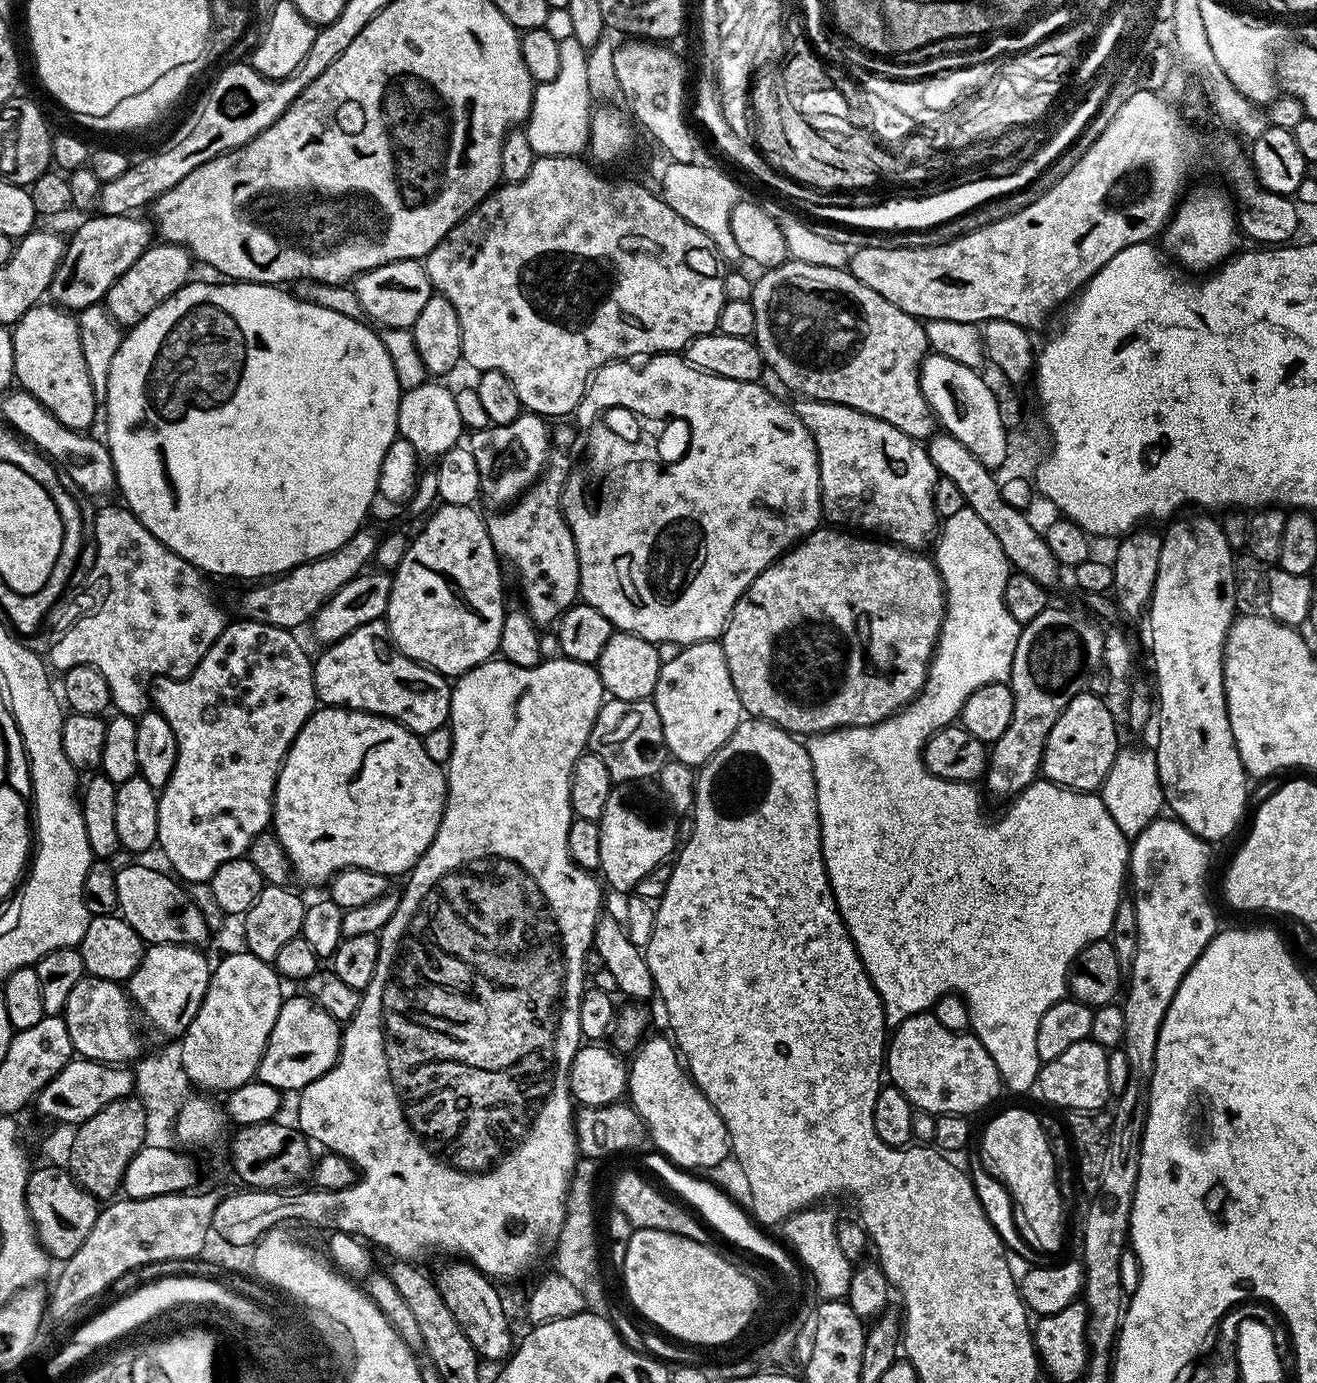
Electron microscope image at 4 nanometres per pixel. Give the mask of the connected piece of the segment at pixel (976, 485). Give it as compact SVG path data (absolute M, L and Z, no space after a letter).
M947 434L933 435L927 441L926 447L930 462L937 473L950 478L950 482L958 485L966 507L974 510L974 514L978 514L978 518L982 518L982 522L986 522L986 526L994 530L994 538L998 538L1009 565L1015 571L1034 578L1043 588L1055 589L1056 579L1059 578L1060 572L1062 573L1062 565L1056 561L1054 554L1050 554L1050 546L1046 546L1041 529L1036 529L1024 517L1027 515L1021 509L1010 506L1010 502L1002 498L1001 481L992 477L995 476L993 469L982 466L982 462L978 462L978 458L974 458L974 454L970 454L970 450L966 450L966 446L958 442L958 438Z

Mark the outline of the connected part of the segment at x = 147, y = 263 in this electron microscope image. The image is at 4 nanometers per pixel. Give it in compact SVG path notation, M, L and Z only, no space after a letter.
M153 243L140 255L138 262L134 262L134 266L126 270L126 274L122 274L122 278L118 278L118 282L114 282L114 286L108 288L102 303L117 324L136 324L142 318L146 318L150 310L166 302L166 298L170 298L179 288L189 283L191 276L188 275L192 272L192 264L194 265L192 253L181 244Z

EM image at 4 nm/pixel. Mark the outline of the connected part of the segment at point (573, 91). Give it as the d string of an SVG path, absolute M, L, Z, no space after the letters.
M571 34L559 39L559 70L555 80L533 89L531 114L524 131L537 156L576 156L587 149L594 97L587 81L587 49Z

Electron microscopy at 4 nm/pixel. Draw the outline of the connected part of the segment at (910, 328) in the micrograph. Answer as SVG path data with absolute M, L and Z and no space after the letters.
M789 258L783 264L779 264L777 268L769 268L759 274L761 276L757 275L752 285L751 301L754 306L754 326L756 327L754 339L760 348L760 353L764 355L765 365L790 391L797 392L795 395L800 398L850 406L862 414L870 414L882 422L890 422L890 426L902 430L902 434L906 434L911 440L917 442L927 441L937 431L936 414L926 402L920 389L920 363L930 352L928 339L924 333L924 324L921 321L917 320L915 316L906 314L906 310L898 310L898 306L894 306L894 302L886 302L886 298L882 298L882 294L874 294L874 290L870 290L870 286L862 286L862 282L858 282L858 278L854 278L851 272L844 268L814 266L810 262Z

